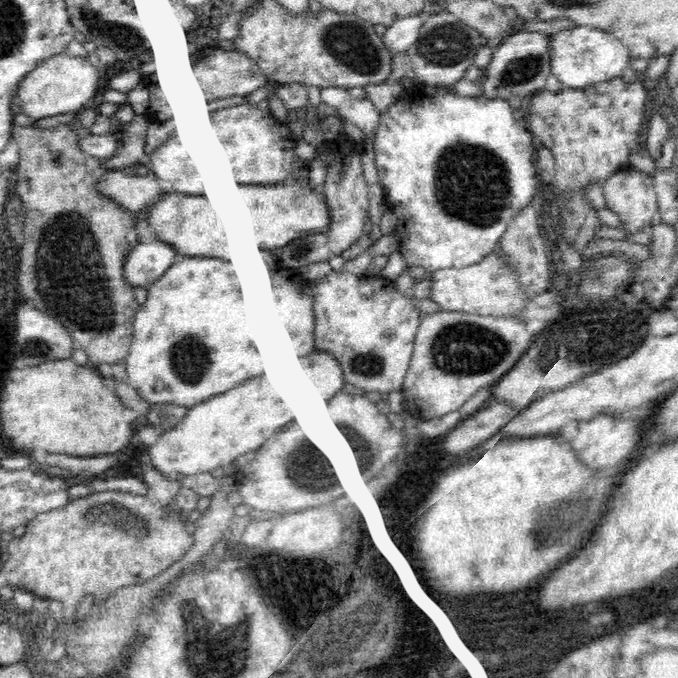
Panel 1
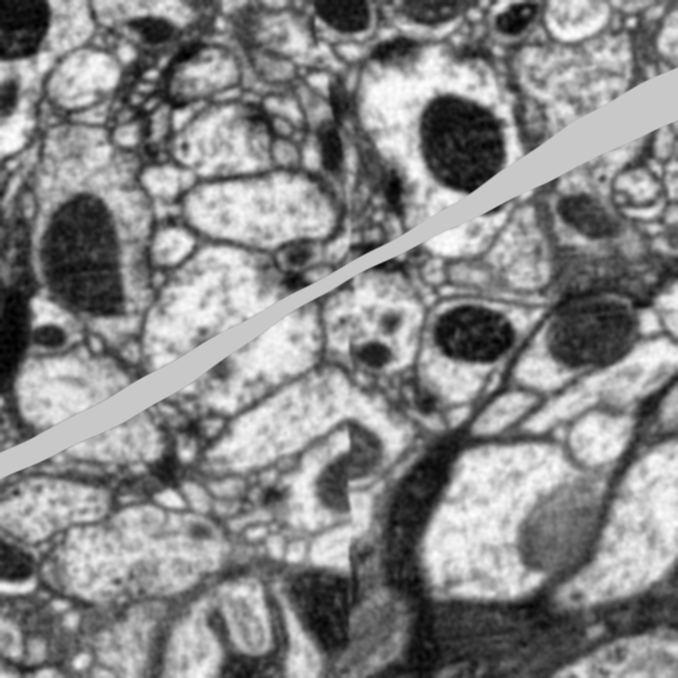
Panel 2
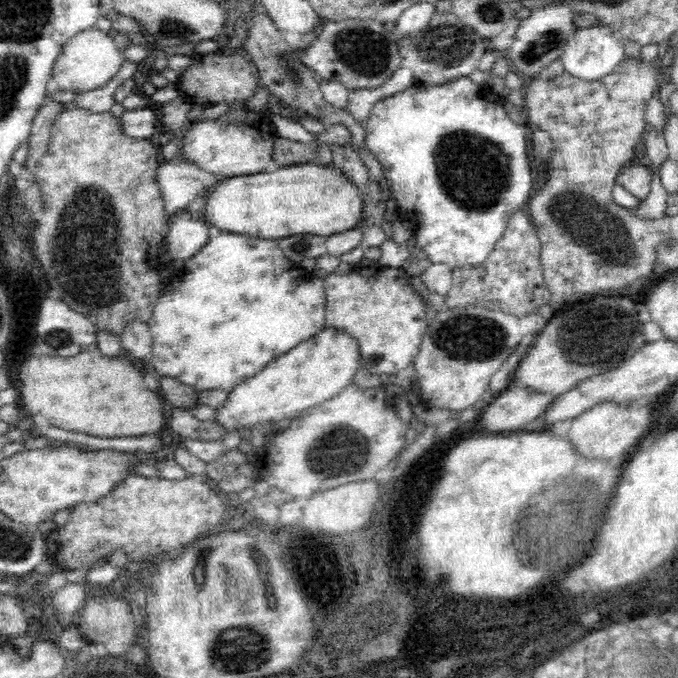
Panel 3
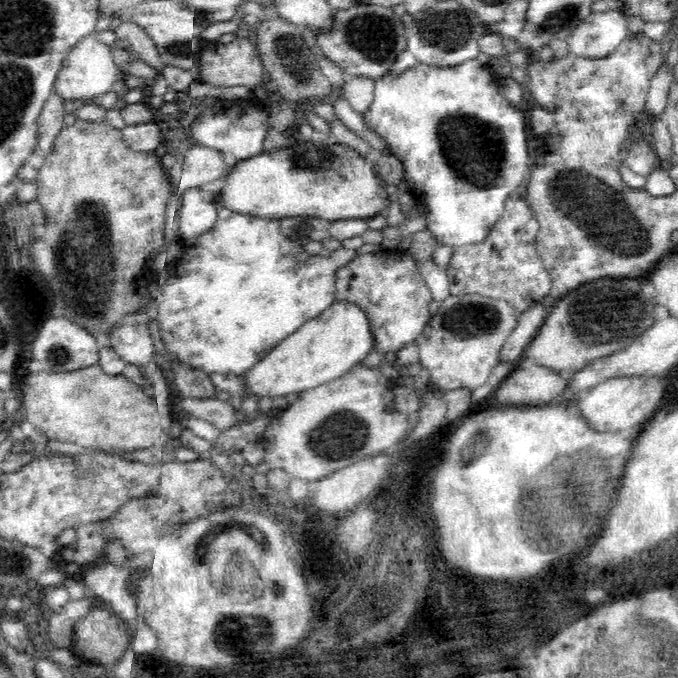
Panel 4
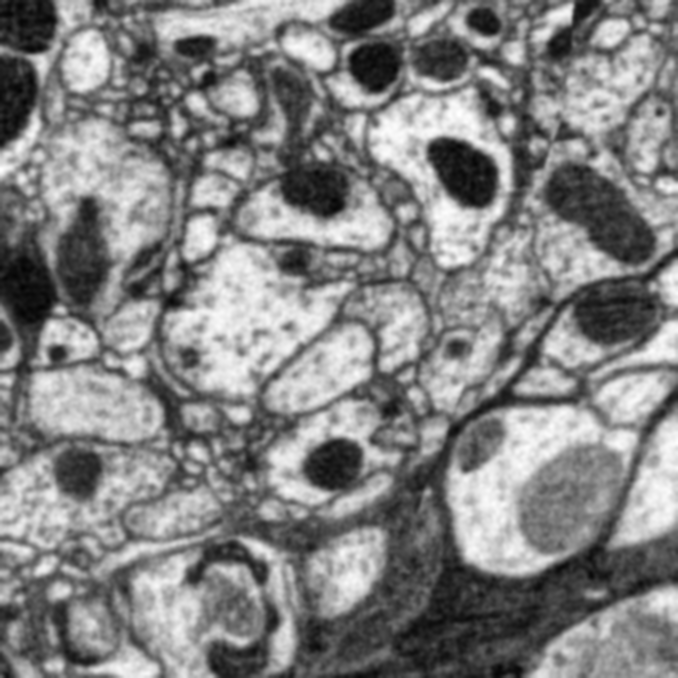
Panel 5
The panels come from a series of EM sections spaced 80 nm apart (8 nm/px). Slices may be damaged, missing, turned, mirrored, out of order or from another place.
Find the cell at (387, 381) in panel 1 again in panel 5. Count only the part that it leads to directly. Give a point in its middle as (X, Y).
(397, 312)

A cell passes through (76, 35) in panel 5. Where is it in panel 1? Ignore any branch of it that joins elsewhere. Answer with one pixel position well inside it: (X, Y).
(62, 84)

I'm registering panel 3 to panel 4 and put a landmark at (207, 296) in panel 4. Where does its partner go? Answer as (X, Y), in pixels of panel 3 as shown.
(205, 312)

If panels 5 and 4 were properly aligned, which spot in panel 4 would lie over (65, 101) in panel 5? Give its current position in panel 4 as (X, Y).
(66, 104)

